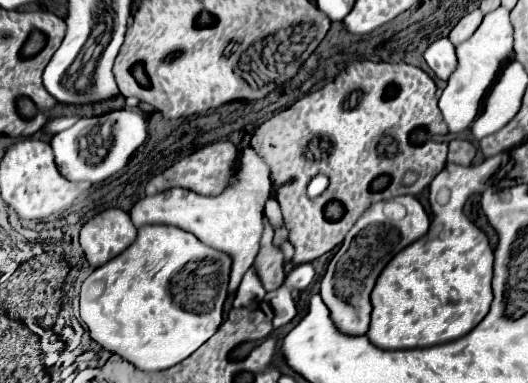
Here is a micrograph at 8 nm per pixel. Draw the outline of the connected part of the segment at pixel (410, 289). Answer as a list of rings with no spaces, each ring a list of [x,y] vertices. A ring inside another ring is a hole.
[[[505,152],[477,166],[447,164],[431,182],[429,232],[389,260],[371,292],[373,314],[367,336],[375,346],[401,350],[445,344],[465,336],[487,316],[493,302],[493,250],[487,236],[463,214],[463,206],[471,194],[487,188],[503,164],[507,164]],[[441,192],[449,194],[447,202],[439,202]]]

